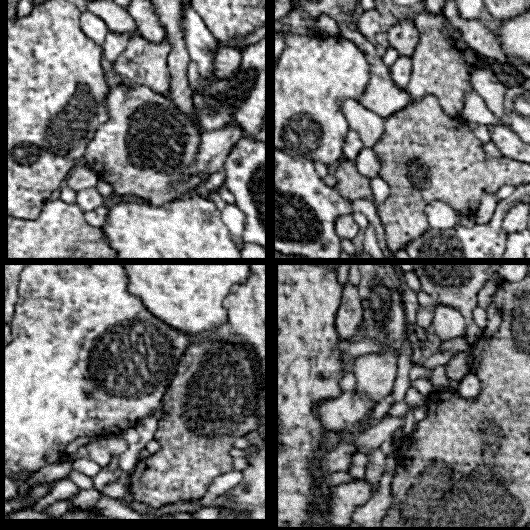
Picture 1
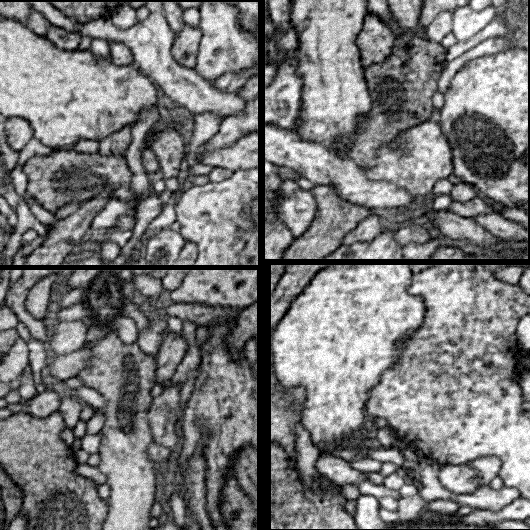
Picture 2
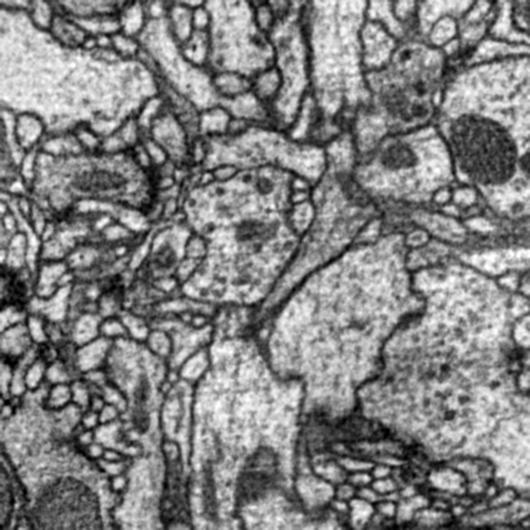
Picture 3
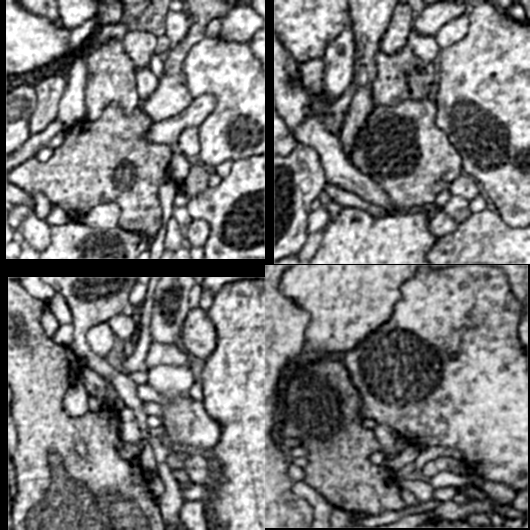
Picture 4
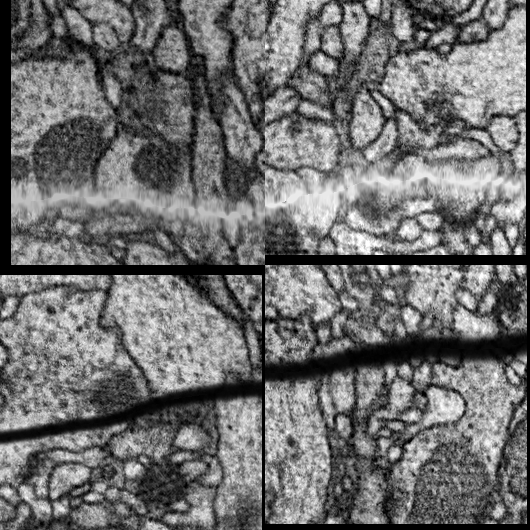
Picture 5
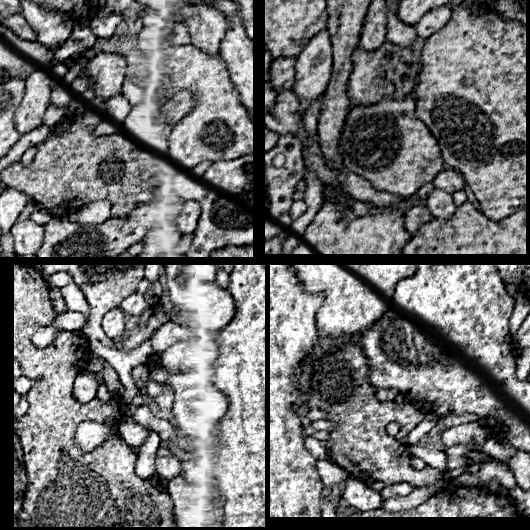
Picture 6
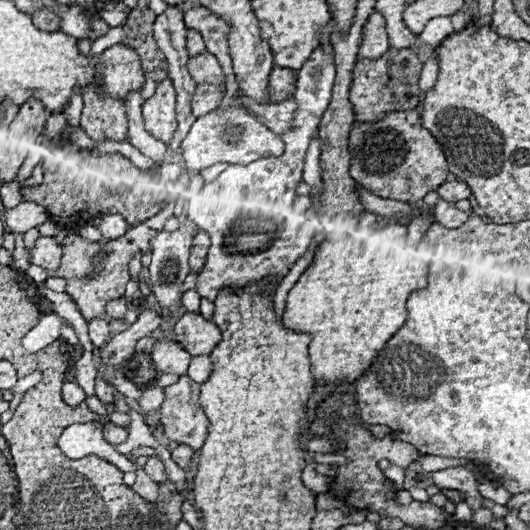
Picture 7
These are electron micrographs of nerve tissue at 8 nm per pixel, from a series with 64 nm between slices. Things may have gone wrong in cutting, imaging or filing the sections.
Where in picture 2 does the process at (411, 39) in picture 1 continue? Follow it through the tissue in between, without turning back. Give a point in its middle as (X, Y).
(68, 95)

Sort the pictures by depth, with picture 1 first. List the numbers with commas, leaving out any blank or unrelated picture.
1, 4, 6, 7, 5, 3, 2

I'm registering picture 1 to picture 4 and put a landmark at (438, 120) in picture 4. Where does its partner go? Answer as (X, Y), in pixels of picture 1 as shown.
(107, 114)

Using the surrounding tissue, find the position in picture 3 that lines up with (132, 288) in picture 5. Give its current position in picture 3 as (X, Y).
(390, 262)

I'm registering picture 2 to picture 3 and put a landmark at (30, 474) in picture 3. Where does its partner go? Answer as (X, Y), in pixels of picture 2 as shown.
(21, 479)

